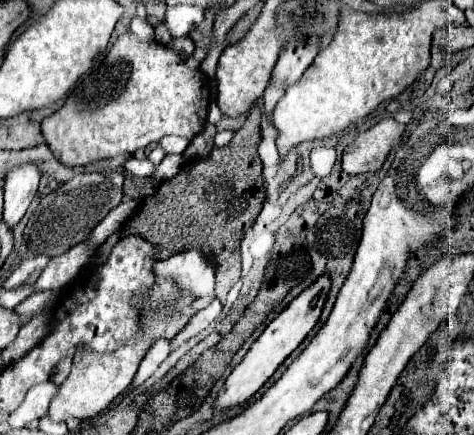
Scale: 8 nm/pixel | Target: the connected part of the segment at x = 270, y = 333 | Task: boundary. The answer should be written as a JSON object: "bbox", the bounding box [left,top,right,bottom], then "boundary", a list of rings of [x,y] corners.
{"bbox":[216,274,330,410],"boundary":[[[324,274],[320,276],[312,286],[308,286],[306,290],[302,290],[302,294],[298,294],[262,332],[262,336],[250,346],[250,350],[246,352],[246,356],[242,358],[242,362],[232,370],[232,374],[226,378],[218,400],[216,400],[216,410],[226,410],[232,408],[236,404],[244,404],[246,400],[250,400],[262,386],[264,382],[276,372],[276,368],[302,344],[302,340],[308,336],[308,332],[316,326],[326,296],[330,292],[330,276]]]}

